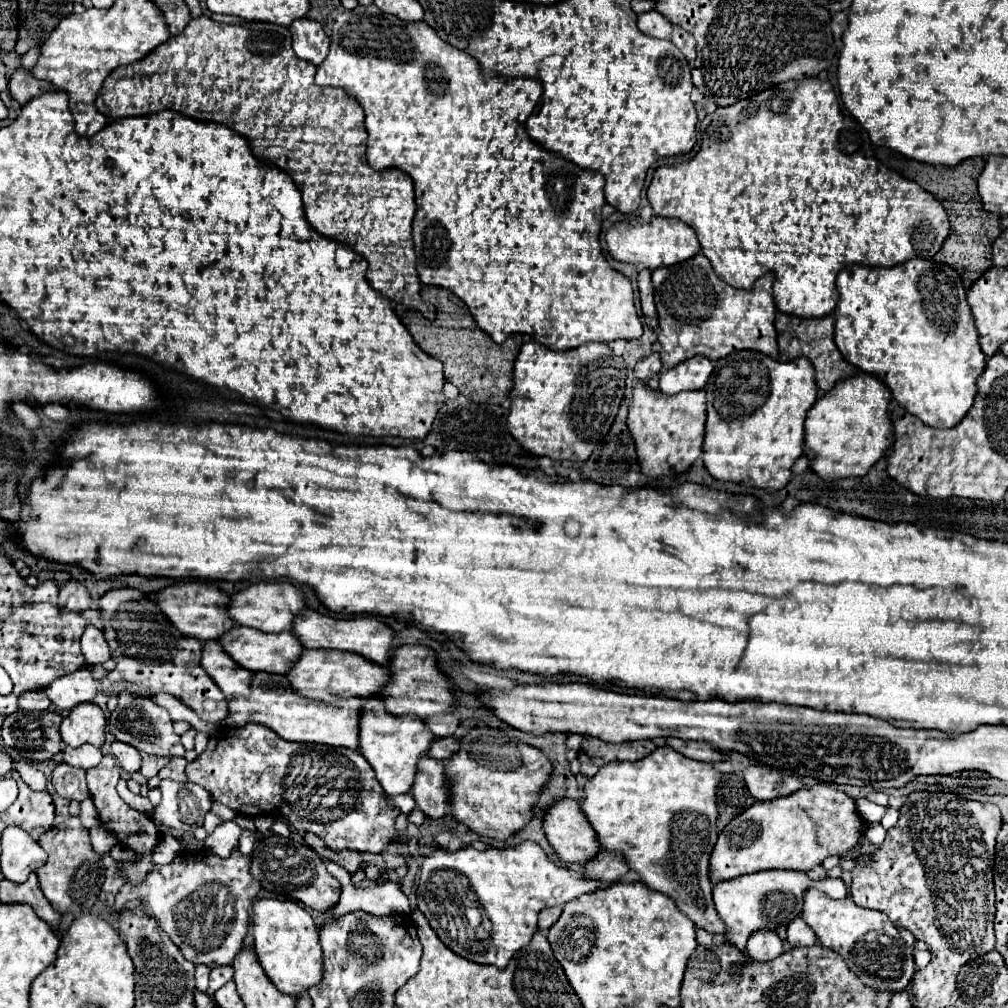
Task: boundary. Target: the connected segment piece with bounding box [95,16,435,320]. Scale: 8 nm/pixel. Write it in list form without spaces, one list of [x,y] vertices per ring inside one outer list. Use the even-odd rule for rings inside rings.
[[[199,16],[199,18],[191,18],[191,22],[187,24],[187,28],[169,38],[167,42],[163,42],[161,46],[157,46],[147,58],[143,58],[141,62],[135,62],[135,64],[129,64],[129,66],[119,66],[115,68],[107,80],[103,82],[103,88],[101,88],[101,94],[97,96],[97,108],[101,114],[109,116],[109,118],[125,118],[125,116],[145,116],[145,114],[155,114],[155,112],[161,112],[161,110],[175,110],[175,112],[181,112],[189,118],[195,118],[195,120],[203,120],[203,122],[219,122],[219,124],[225,124],[229,126],[231,130],[239,132],[241,136],[245,136],[251,144],[251,150],[253,154],[259,158],[259,160],[273,160],[271,164],[275,164],[277,168],[281,168],[283,172],[287,172],[291,176],[291,180],[295,182],[295,186],[301,190],[303,194],[303,206],[305,206],[305,216],[309,220],[309,224],[323,236],[339,242],[339,244],[347,244],[351,250],[355,250],[357,254],[361,254],[367,262],[369,262],[369,270],[367,270],[367,280],[369,284],[381,292],[383,296],[387,296],[389,300],[395,300],[395,302],[401,302],[405,306],[411,306],[411,308],[417,308],[423,316],[427,316],[429,320],[435,318],[435,306],[429,306],[425,300],[421,300],[421,286],[419,284],[419,276],[417,276],[417,270],[415,270],[415,250],[413,250],[413,238],[411,238],[411,222],[413,222],[413,216],[415,216],[415,192],[413,192],[413,180],[407,178],[407,174],[399,168],[387,168],[387,170],[373,170],[369,164],[367,164],[367,158],[365,158],[365,150],[367,150],[367,132],[365,132],[365,116],[363,116],[363,108],[359,106],[359,102],[355,102],[355,98],[351,98],[347,92],[339,90],[339,88],[323,88],[323,86],[317,86],[313,76],[315,76],[317,68],[313,62],[307,62],[307,60],[299,60],[293,52],[291,52],[291,32],[289,28],[279,28],[279,26],[271,26],[267,22],[251,22],[247,26],[243,24],[237,24],[237,26],[231,26],[231,24],[219,24],[215,20],[211,20],[209,16]]]

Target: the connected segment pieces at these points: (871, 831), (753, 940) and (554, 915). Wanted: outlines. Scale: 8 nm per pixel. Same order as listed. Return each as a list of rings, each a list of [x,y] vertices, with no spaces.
[[[867,822],[867,832],[865,832],[864,836],[870,843],[881,845],[885,839],[886,830],[880,823]]]
[[[761,928],[749,936],[747,950],[751,956],[757,956],[757,960],[773,960],[783,952],[783,942],[775,930]]]
[[[555,906],[555,908],[547,908],[547,910],[541,910],[541,912],[539,912],[539,932],[541,932],[541,934],[547,934],[547,930],[559,920],[561,910],[563,910],[563,908]]]

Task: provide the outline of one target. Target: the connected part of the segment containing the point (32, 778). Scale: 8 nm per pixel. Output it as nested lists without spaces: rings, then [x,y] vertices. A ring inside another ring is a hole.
[[[19,762],[19,764],[17,764],[17,772],[21,774],[23,782],[25,782],[27,786],[31,786],[33,790],[45,790],[45,788],[47,788],[47,780],[45,780],[45,776],[43,776],[41,770]]]

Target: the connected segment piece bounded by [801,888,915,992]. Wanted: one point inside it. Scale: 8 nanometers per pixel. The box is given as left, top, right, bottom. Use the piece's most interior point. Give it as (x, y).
(873, 948)

